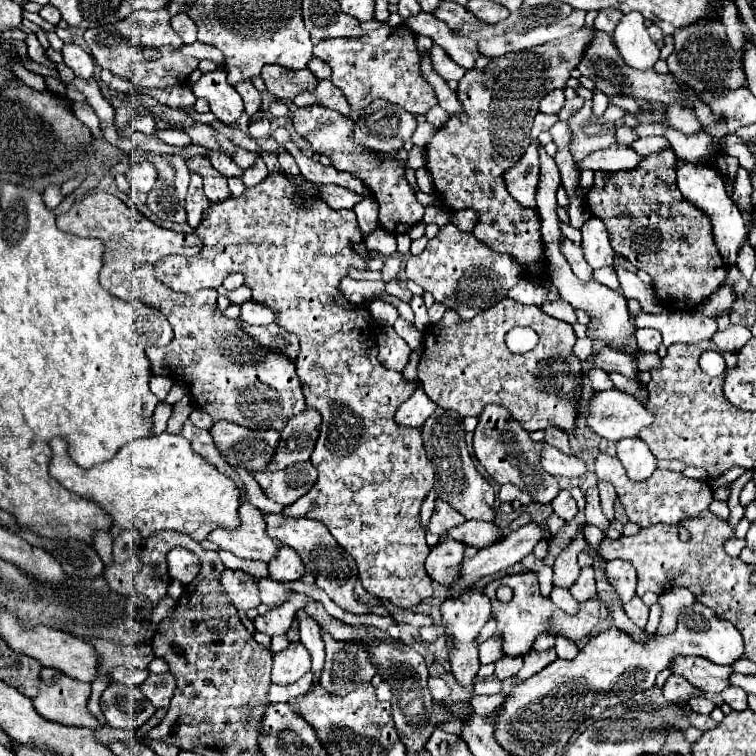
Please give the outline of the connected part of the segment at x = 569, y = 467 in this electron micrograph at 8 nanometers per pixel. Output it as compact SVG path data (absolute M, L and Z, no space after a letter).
M547 443L543 445L543 451L541 451L541 467L555 477L577 477L577 473L581 477L583 473L587 473L587 467L583 461L563 455L559 449Z

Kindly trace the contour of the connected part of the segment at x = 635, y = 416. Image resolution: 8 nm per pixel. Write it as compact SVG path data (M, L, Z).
M611 389L595 393L587 415L587 425L603 439L617 443L623 437L637 437L637 433L653 423L649 413L633 395Z

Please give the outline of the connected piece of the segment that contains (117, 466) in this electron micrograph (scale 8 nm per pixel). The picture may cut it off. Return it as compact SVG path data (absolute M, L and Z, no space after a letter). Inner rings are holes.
M161 433L161 435L151 435L151 437L131 441L131 443L123 445L111 461L99 463L91 469L81 469L69 457L67 441L63 437L53 437L49 441L49 445L53 449L51 475L69 491L73 491L85 499L93 499L103 511L107 511L113 517L111 531L115 535L121 533L123 529L137 529L141 533L141 537L151 537L157 531L171 529L171 531L185 533L185 535L193 537L195 541L203 541L217 527L235 529L239 525L239 515L237 515L237 507L239 507L239 499L241 499L239 489L235 487L235 483L229 477L219 473L211 463L207 463L201 455L197 455L183 435Z

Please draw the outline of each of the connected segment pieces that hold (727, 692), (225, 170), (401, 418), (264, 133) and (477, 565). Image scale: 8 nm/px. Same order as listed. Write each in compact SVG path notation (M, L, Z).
M729 687L729 689L723 689L719 693L719 697L731 705L735 711L745 711L747 709L747 693L741 689L741 687Z
M207 151L207 159L211 161L211 165L213 165L219 173L223 173L223 175L227 175L227 177L231 177L231 175L241 175L241 173L243 173L241 167L235 167L235 165L233 165L233 159L227 157L227 153Z
M419 387L415 389L415 393L397 407L395 413L395 421L403 427L415 427L421 429L423 423L427 421L427 417L437 409L437 405L425 395L425 391Z
M264 117L249 125L249 134L255 138L268 137L271 131L270 121Z
M531 523L531 525L523 525L517 531L509 533L503 541L499 541L487 549L479 549L479 553L473 559L463 559L461 579L457 579L453 583L455 589L449 595L459 595L469 585L477 583L481 577L499 573L499 571L519 563L525 555L529 555L533 551L533 547L543 537L545 535L543 535L541 527Z

